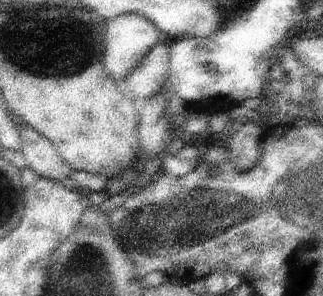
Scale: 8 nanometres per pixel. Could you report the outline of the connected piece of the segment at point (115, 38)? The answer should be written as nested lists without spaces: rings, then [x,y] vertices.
[[[129,13],[114,18],[108,24],[108,34],[106,34],[106,52],[104,52],[104,67],[106,73],[110,74],[114,81],[126,82],[128,76],[134,73],[136,66],[154,49],[165,35],[160,31],[154,22],[151,22],[143,15]]]

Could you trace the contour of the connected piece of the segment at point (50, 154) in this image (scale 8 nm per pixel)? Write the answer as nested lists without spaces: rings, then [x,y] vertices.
[[[25,123],[18,126],[18,131],[21,152],[29,168],[42,177],[62,183],[70,178],[73,169],[44,136]]]

